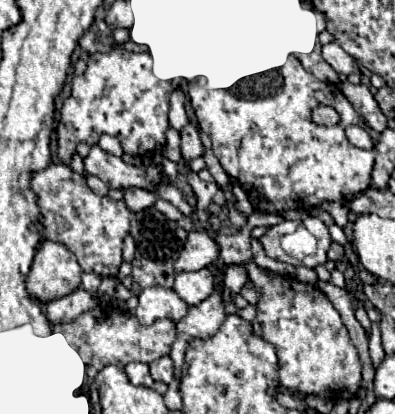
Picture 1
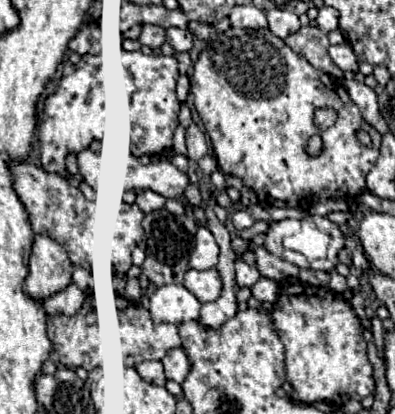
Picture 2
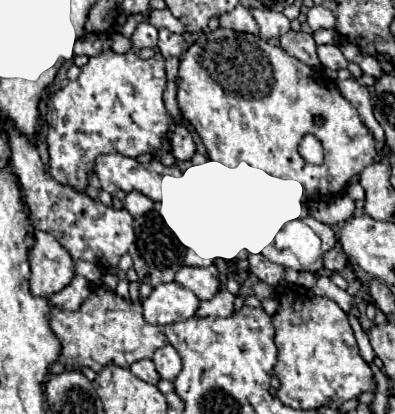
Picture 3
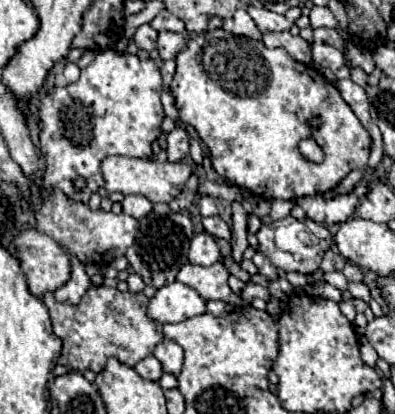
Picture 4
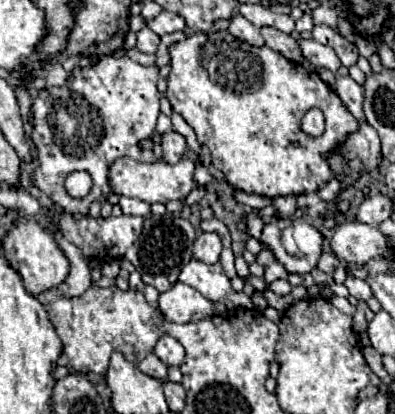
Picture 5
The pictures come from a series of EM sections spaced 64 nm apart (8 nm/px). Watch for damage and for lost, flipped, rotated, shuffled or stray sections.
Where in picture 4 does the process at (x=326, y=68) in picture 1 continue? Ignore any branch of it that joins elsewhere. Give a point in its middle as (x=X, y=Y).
(x=298, y=49)

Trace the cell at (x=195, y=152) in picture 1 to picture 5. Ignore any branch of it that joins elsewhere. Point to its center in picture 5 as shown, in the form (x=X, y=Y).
(x=174, y=145)

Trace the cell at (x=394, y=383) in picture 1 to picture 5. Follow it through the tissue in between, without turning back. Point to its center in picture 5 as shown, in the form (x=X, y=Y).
(x=387, y=340)

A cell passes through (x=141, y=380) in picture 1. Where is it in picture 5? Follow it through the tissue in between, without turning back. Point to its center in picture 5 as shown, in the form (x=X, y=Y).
(x=152, y=366)

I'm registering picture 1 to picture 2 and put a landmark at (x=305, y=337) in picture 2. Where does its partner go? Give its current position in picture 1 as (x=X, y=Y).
(x=296, y=337)

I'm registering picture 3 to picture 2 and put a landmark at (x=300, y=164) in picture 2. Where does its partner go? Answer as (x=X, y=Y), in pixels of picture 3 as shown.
(x=297, y=164)

